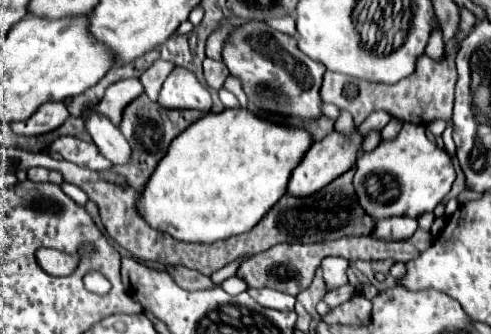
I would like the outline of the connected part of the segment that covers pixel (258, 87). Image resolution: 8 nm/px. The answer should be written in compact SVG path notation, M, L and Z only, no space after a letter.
M251 21L241 29L235 29L223 49L223 63L231 75L241 79L249 101L279 115L295 115L303 119L321 115L321 81L325 67L299 51L297 39L277 33L261 21Z

